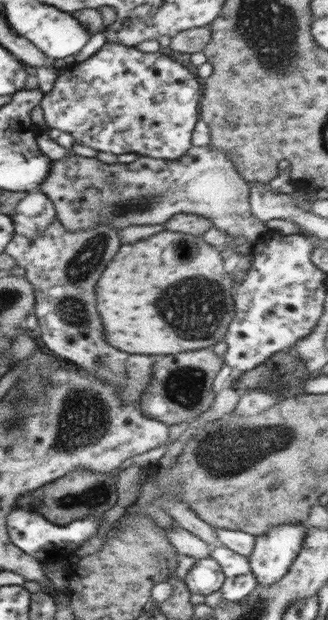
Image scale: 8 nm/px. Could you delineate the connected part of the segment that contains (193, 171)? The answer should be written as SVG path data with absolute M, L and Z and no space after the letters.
M192 145L184 156L176 160L164 160L142 156L132 163L107 164L96 157L84 157L69 153L62 160L51 163L50 173L40 185L42 191L55 206L55 218L70 232L88 230L103 224L110 228L122 229L129 226L163 225L175 214L197 214L213 222L218 230L240 238L236 243L226 245L238 246L257 242L268 229L251 211L249 201L249 184L241 178L236 165L224 150L216 147L199 147Z

